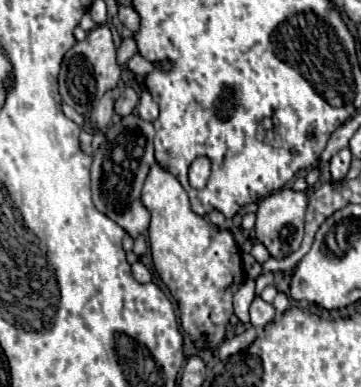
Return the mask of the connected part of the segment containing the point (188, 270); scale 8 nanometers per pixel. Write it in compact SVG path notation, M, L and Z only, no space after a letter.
M155 163L147 175L141 201L151 215L149 245L153 265L171 295L177 299L183 329L191 335L197 347L219 345L225 335L225 325L233 315L231 297L245 281L241 253L231 231L217 231L205 217L193 213L187 191L175 175L159 163Z

